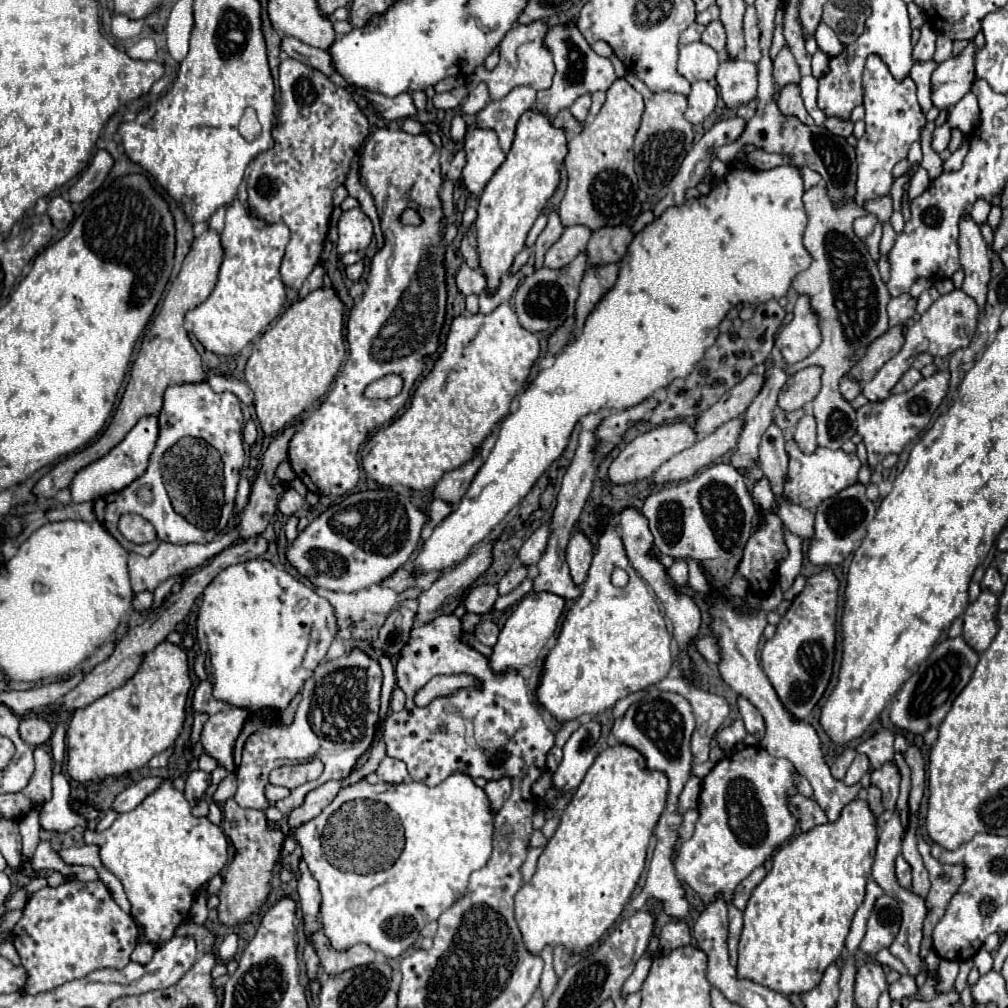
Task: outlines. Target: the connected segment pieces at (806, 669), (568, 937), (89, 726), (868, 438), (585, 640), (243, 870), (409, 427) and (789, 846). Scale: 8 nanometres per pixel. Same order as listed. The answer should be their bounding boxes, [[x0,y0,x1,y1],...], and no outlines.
[[761,567,839,719],[515,745,669,953],[67,641,191,783],[857,371,949,469],[537,525,673,723],[217,799,285,925],[361,303,539,491],[737,799,877,995]]

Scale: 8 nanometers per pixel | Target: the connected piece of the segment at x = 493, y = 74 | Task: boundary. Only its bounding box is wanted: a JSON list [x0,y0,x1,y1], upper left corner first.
[471,21,555,99]

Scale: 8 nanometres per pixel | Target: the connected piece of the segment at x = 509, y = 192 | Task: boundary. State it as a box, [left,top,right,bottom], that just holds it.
[477,109,565,291]

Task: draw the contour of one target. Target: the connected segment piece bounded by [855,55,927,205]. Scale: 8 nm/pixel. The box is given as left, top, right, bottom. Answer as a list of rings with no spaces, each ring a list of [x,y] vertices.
[[[869,55],[863,71],[865,89],[865,135],[857,141],[857,205],[865,205],[871,199],[889,195],[893,183],[893,167],[907,157],[911,143],[915,143],[927,123],[925,113],[917,101],[917,85],[911,77],[897,81],[885,61],[877,55]]]

